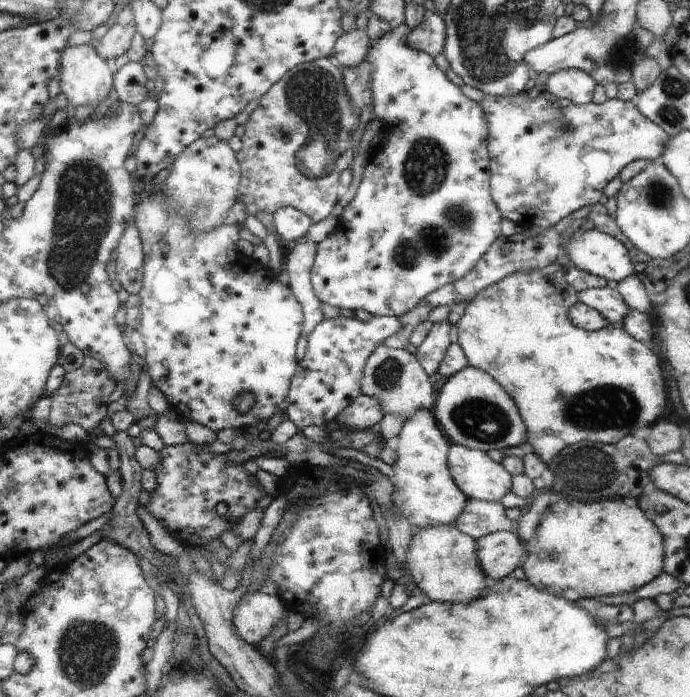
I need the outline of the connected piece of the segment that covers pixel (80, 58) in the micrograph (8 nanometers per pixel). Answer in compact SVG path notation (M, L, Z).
M93 43L77 46L67 45L62 54L62 69L59 78L62 92L74 108L87 106L87 104L96 107L99 102L103 102L109 96L111 88L114 88L114 73L111 72L109 64L97 52Z

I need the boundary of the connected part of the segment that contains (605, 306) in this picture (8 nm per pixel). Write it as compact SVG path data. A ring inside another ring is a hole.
M606 285L601 288L590 288L576 293L577 302L596 310L609 325L622 328L623 317L628 313L628 306L621 295Z

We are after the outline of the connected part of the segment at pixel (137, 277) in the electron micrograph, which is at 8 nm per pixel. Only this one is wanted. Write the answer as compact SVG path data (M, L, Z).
M135 220L129 224L117 249L117 278L130 295L139 295L144 279L144 246Z

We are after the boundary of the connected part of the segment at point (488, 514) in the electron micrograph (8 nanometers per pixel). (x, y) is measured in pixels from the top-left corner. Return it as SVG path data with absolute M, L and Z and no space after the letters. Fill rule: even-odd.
M467 499L466 511L456 520L456 527L477 540L495 531L516 534L517 521L510 521L500 502Z

